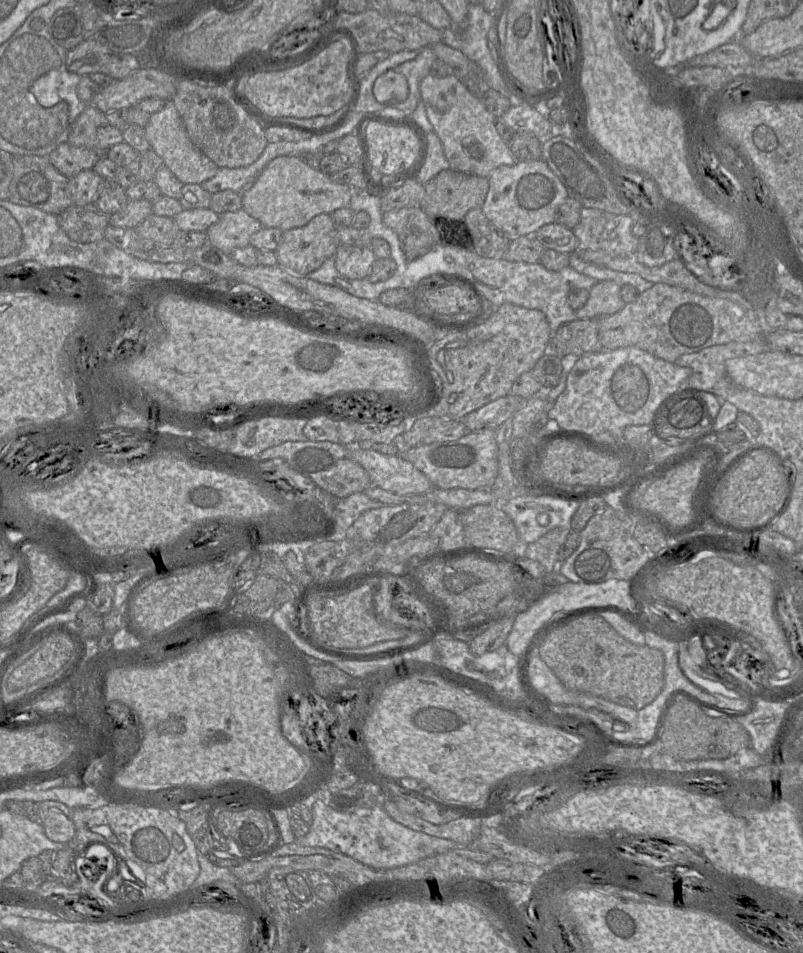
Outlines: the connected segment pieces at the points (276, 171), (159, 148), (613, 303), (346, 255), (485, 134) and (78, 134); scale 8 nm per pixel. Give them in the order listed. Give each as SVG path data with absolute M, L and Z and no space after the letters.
M280 155L257 175L251 187L242 192L242 209L263 227L281 230L301 227L315 216L349 206L354 189L331 179L317 167L318 156Z
M172 100L166 101L163 109L150 115L144 127L149 147L183 184L201 184L214 177L219 167L192 143L174 103Z
M598 281L589 291L585 305L575 310L577 319L600 318L620 311L625 302L620 296L621 286L614 281Z
M339 245L334 255L337 270L349 279L367 278L375 259L370 246Z
M427 75L419 86L427 117L438 135L450 168L466 174L488 177L501 165L513 165L518 160L496 129L496 120L482 99L472 95L455 75Z
M87 104L72 123L67 142L105 153L113 145L123 141L123 130L113 126L104 112Z

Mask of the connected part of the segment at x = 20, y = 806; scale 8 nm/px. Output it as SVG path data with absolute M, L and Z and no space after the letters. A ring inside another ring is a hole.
M7 801L5 808L42 823L45 835L54 842L68 843L75 835L74 809L58 801Z

